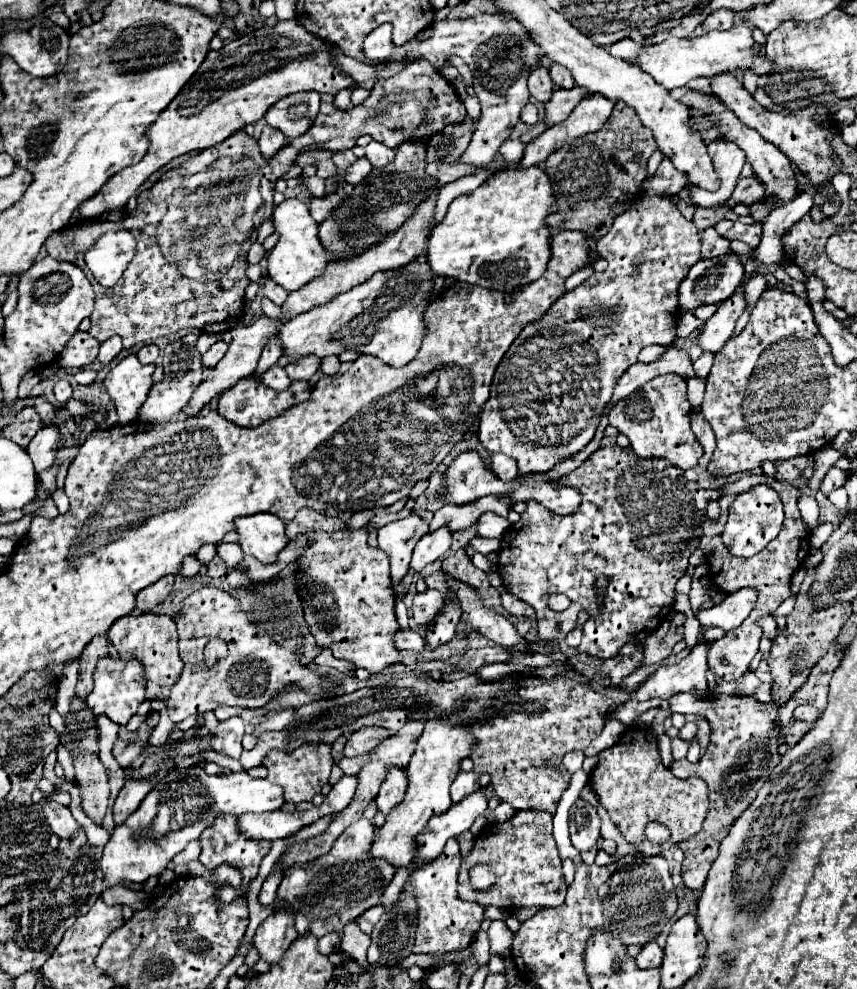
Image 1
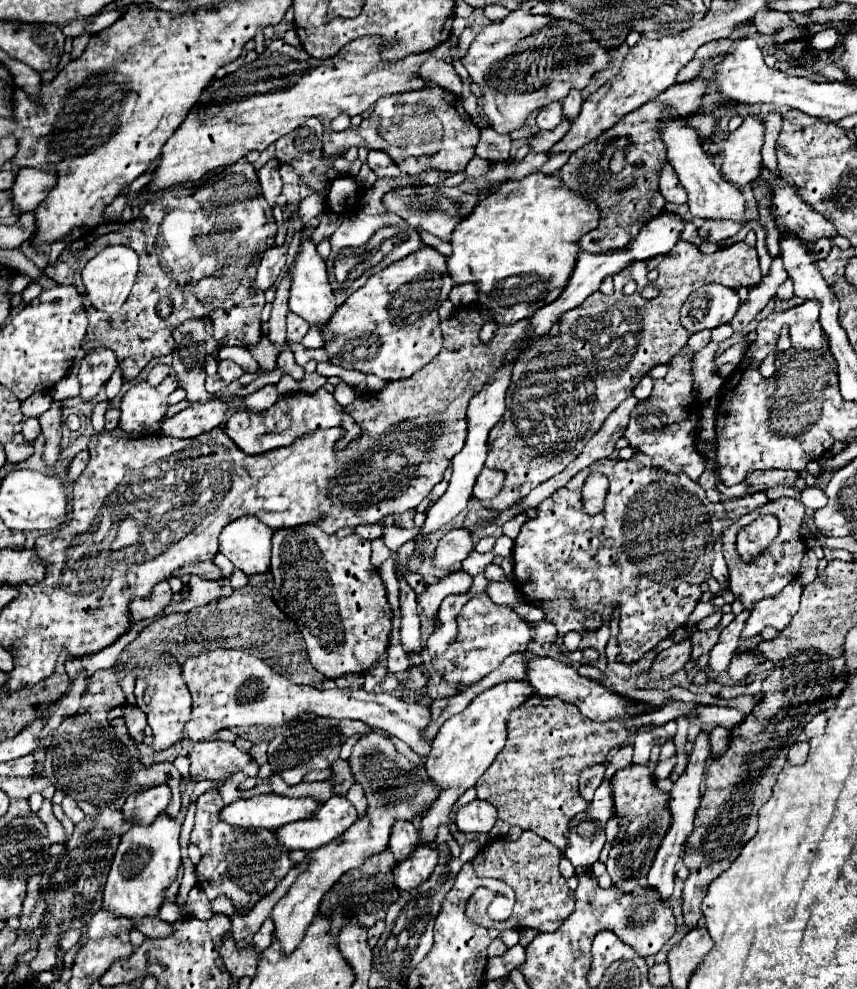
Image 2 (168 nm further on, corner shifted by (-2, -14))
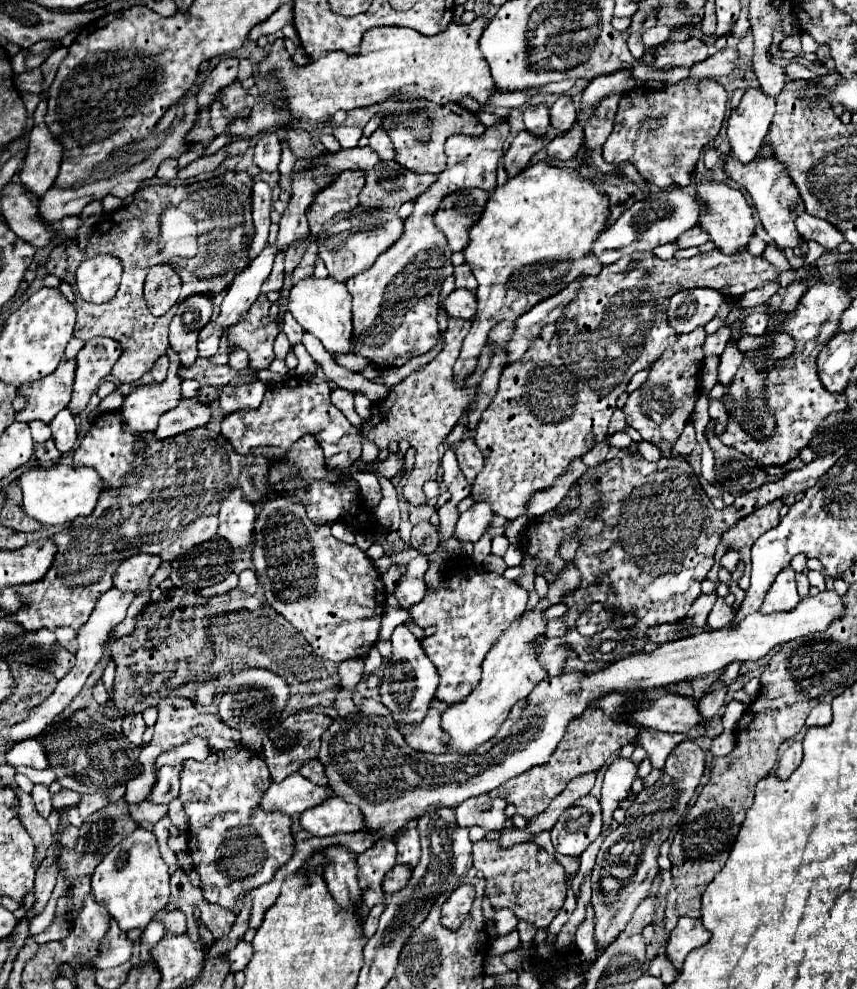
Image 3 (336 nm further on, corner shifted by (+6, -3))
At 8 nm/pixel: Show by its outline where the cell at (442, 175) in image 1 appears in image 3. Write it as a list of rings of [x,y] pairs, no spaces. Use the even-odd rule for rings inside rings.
[[[573,127],[567,133],[563,133],[561,137],[555,137],[551,141],[545,143],[545,151],[551,159],[573,159],[573,155],[577,155],[579,147],[583,141],[583,129],[581,127]]]

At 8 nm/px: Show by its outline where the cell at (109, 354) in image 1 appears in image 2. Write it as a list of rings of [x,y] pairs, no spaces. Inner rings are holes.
[[[119,368],[113,372],[113,378],[107,382],[107,386],[105,386],[105,392],[107,392],[107,400],[113,400],[117,394],[119,394],[119,390],[121,390],[121,386],[123,386],[123,376],[121,376],[121,372],[119,372]]]

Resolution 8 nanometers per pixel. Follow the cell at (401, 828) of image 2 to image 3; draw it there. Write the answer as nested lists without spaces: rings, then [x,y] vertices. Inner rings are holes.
[[[403,829],[395,837],[395,845],[397,845],[397,863],[409,865],[409,867],[415,867],[415,863],[419,863],[421,847],[419,847],[419,831],[417,829]]]

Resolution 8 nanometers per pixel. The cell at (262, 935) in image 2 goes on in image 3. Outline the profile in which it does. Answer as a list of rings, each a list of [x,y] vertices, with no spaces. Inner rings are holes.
[[[247,941],[237,943],[237,947],[233,947],[233,949],[229,951],[231,971],[235,973],[235,971],[239,971],[239,969],[245,969],[247,961],[251,959],[251,955],[253,955],[253,947],[251,947],[251,943],[247,943]]]

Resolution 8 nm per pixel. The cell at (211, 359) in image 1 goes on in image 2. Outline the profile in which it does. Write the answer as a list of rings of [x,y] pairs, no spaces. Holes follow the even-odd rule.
[[[221,360],[219,362],[219,376],[221,376],[223,382],[229,384],[229,382],[241,378],[243,376],[243,370],[233,360]]]

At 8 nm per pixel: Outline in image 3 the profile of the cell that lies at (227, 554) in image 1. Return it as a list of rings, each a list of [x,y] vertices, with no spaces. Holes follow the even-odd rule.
[[[241,571],[239,573],[239,587],[243,589],[243,593],[253,595],[257,591],[257,575],[255,575],[255,571]]]

